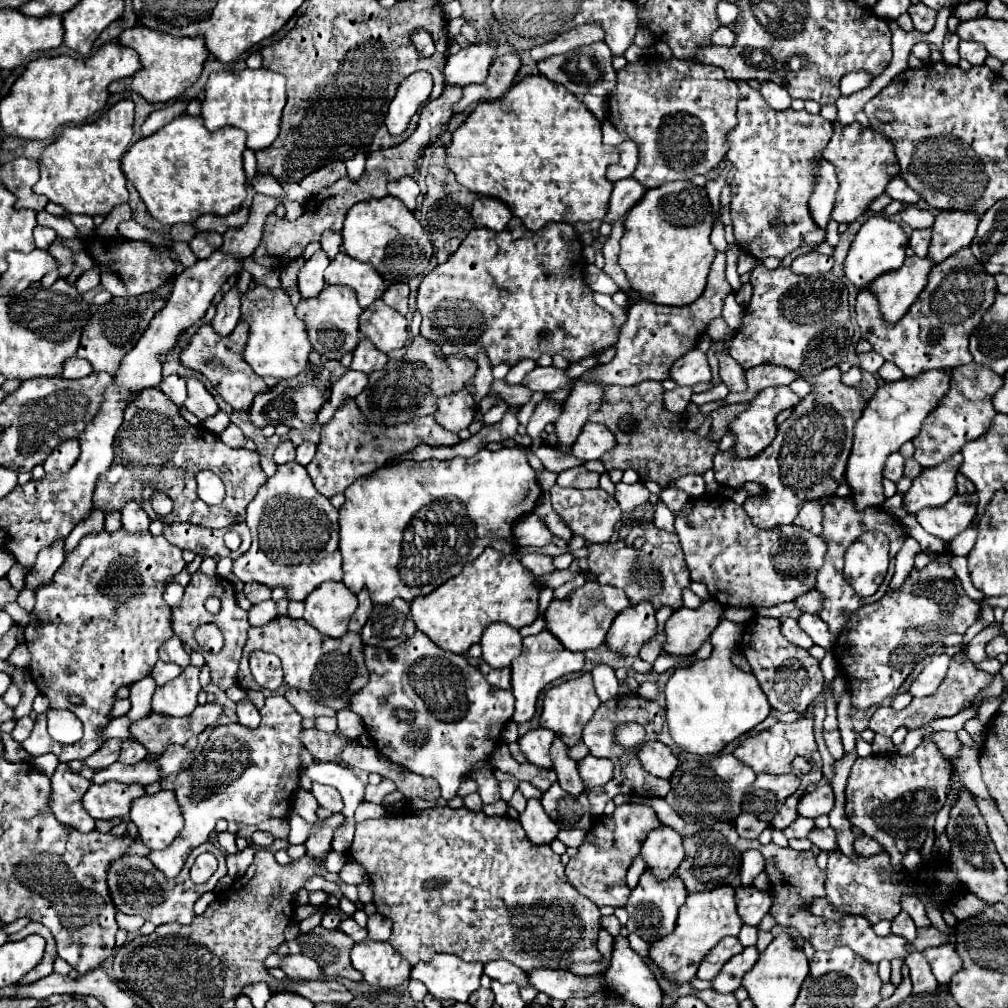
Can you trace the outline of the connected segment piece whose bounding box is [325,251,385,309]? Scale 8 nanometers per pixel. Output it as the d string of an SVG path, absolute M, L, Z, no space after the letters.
M339 253L325 269L329 285L345 285L357 293L359 305L365 309L385 293L385 283L373 265L357 261L347 253Z

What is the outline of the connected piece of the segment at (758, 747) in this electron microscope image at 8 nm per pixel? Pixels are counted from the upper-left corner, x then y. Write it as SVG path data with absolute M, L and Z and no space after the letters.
M809 707L807 709L807 717L803 717L803 719L797 719L795 723L775 723L773 727L769 727L769 729L765 729L765 731L761 731L761 733L757 733L757 735L753 735L753 737L747 737L735 751L733 751L733 755L739 759L739 761L743 761L745 765L749 765L755 773L768 773L768 774L787 774L795 773L795 769L793 769L793 759L795 757L805 757L807 759L807 763L811 765L811 771L809 771L809 781L813 783L813 781L817 781L817 779L813 779L813 773L821 773L821 765L823 765L823 761L821 761L821 757L819 757L819 753L817 753L817 743L815 743L815 737L813 737L813 707Z

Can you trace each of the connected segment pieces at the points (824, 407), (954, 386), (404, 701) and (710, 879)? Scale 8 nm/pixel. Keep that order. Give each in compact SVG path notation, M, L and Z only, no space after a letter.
M829 367L829 369L825 369L825 373L819 373L817 377L809 377L807 381L811 385L817 385L817 393L811 391L793 409L791 417L779 425L779 433L777 433L775 441L763 453L759 453L755 459L739 459L731 453L731 449L715 455L713 469L715 469L715 479L719 485L741 487L743 481L757 481L763 487L767 487L765 497L747 499L747 503L743 505L745 513L749 513L749 517L753 519L753 525L757 525L759 529L773 529L777 525L793 523L793 519L797 517L797 513L805 501L813 501L819 497L833 497L837 487L843 483L847 457L849 457L851 445L853 445L853 427L855 427L855 421L861 417L867 401L861 397L861 393L855 387L845 387L841 383L839 367Z
M975 361L953 369L949 393L939 401L937 409L929 413L929 417L923 421L921 433L913 439L913 445L915 445L913 457L917 459L917 463L923 467L939 465L941 461L959 453L965 443L981 437L989 429L995 417L991 397L997 393L1001 385L1003 385L1003 377L997 377L997 373L977 365Z
M415 631L413 637L393 649L367 645L365 663L371 673L369 683L353 695L351 707L363 719L375 747L383 757L409 769L411 773L433 777L441 787L441 797L453 799L473 767L491 759L495 745L501 741L505 723L513 717L513 691L503 691L489 685L481 671L467 663L465 655L439 649L421 631Z
M703 831L699 835L687 837L683 841L685 857L683 863L677 869L677 877L681 877L687 893L699 893L699 891L711 891L719 885L729 885L741 871L741 853L733 849L727 839L717 831Z

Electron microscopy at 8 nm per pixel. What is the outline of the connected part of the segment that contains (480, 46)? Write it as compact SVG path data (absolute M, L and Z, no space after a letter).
M487 27L487 39L479 43L467 45L463 51L453 55L445 65L445 83L447 85L469 85L483 83L487 77L487 69L493 63L499 39L493 37L491 27Z

